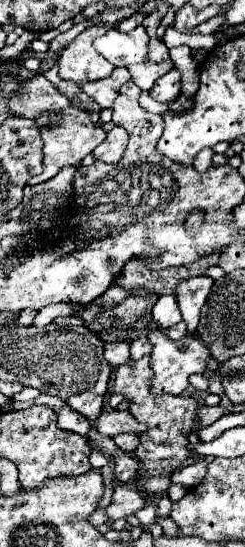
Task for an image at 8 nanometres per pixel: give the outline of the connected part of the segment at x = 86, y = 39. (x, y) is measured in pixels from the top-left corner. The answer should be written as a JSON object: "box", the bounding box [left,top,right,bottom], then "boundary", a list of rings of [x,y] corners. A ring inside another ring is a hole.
{"box":[59,25,115,83],"boundary":[[[93,25],[79,33],[59,55],[59,77],[75,83],[109,77],[115,67],[105,57],[101,57],[91,45],[95,37],[101,37],[107,31],[109,29],[105,25]]]}

